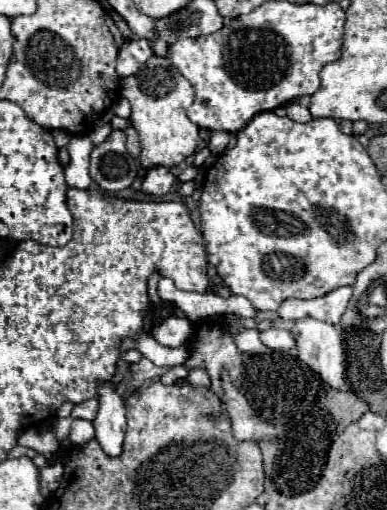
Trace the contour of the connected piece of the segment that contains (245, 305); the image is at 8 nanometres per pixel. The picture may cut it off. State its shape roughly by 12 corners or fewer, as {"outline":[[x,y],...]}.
{"outline":[[160,278],[158,294],[174,302],[192,322],[236,314],[254,318],[242,296],[182,292]]}

